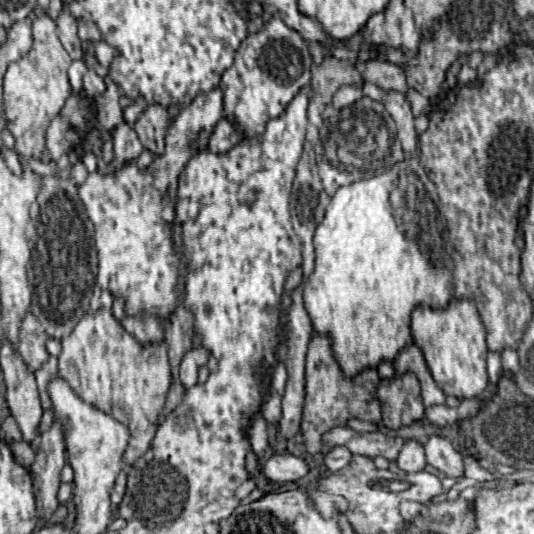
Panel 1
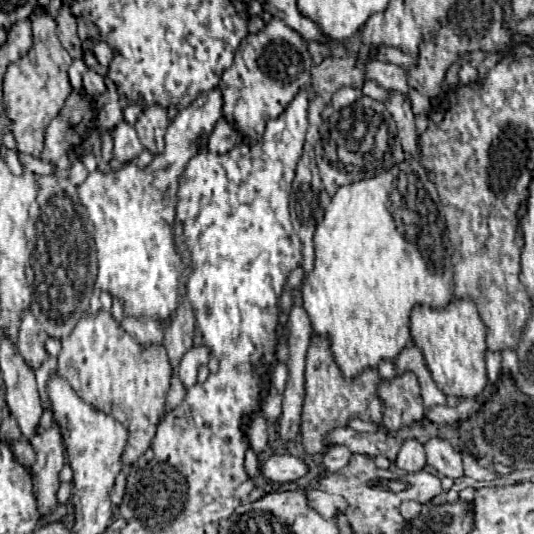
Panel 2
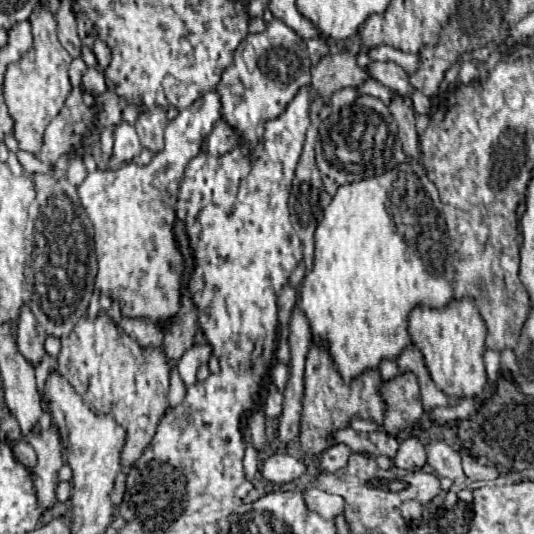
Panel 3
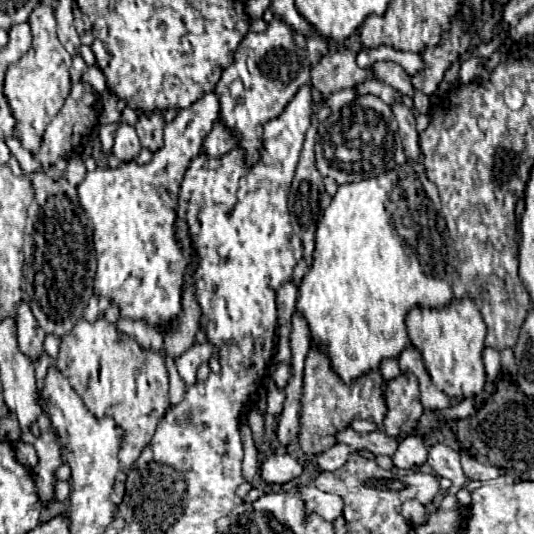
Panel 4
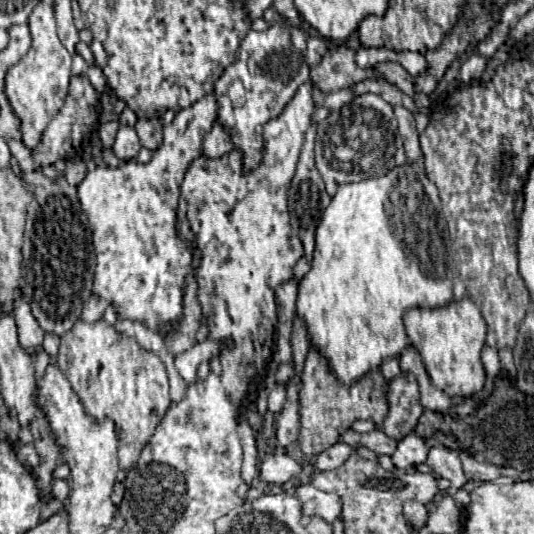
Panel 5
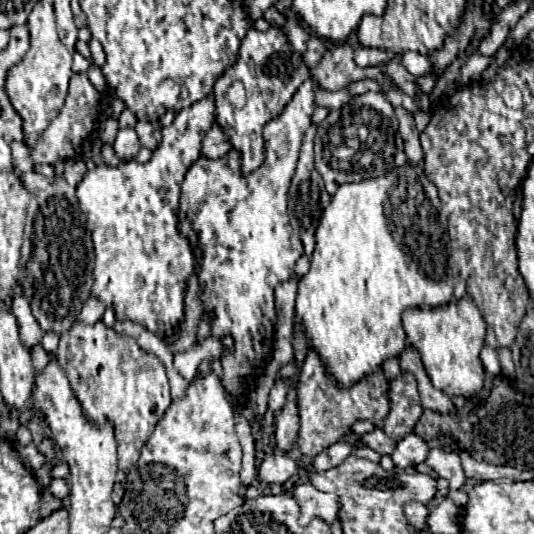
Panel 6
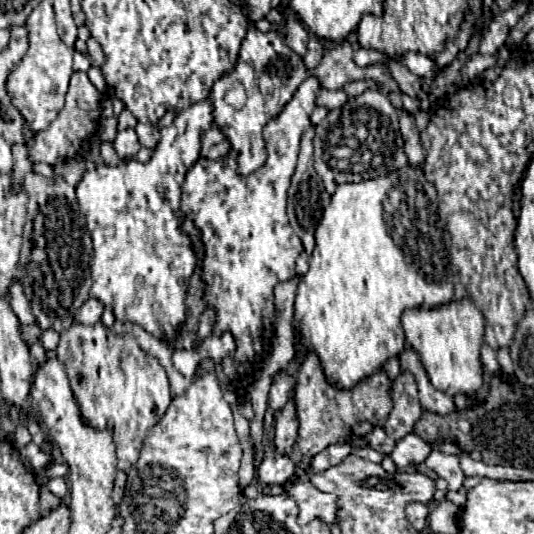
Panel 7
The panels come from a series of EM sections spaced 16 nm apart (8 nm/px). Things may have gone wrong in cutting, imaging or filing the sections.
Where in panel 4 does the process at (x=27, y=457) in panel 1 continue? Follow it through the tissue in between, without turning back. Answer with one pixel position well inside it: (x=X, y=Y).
(x=25, y=454)

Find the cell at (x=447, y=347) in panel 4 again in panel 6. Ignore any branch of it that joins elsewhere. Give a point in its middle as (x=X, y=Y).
(x=450, y=339)

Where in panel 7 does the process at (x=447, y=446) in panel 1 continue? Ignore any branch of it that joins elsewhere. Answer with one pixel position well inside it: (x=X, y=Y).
(x=447, y=467)

